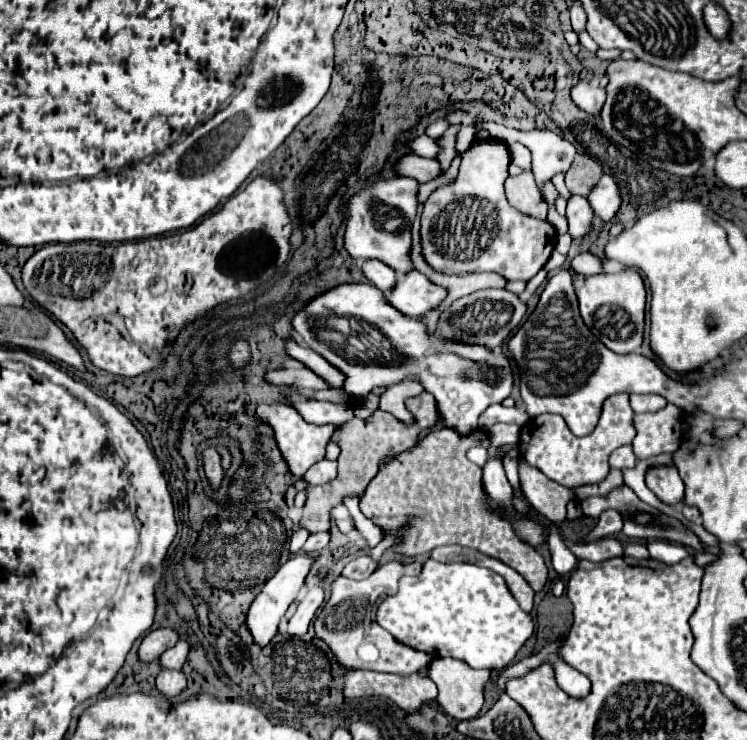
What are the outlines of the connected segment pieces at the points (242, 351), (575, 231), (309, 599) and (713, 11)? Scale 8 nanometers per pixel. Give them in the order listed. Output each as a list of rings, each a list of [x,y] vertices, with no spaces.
[[[233,340],[231,342],[231,350],[227,352],[227,358],[229,358],[231,366],[235,366],[235,368],[245,366],[249,362],[249,358],[251,358],[247,342],[245,340]]]
[[[571,196],[567,202],[567,220],[569,220],[569,234],[573,238],[583,238],[593,230],[593,210],[583,196]]]
[[[321,586],[309,590],[309,592],[301,598],[301,602],[299,602],[299,606],[297,606],[297,610],[295,610],[295,614],[291,616],[291,620],[289,620],[289,624],[287,624],[287,632],[289,632],[291,636],[303,636],[303,634],[307,632],[307,628],[309,628],[309,624],[311,624],[315,612],[317,612],[319,606],[323,604],[323,600],[325,600],[325,590],[323,590]]]
[[[709,4],[705,8],[703,18],[705,18],[705,26],[713,34],[713,38],[717,38],[717,40],[727,38],[729,30],[731,30],[731,22],[729,22],[729,14],[725,14],[725,8],[721,8],[719,4]]]

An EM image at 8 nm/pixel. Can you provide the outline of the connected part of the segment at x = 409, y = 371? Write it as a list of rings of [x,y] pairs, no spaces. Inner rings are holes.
[[[343,284],[317,296],[293,318],[293,326],[311,350],[345,374],[345,392],[367,396],[375,388],[417,380],[435,396],[445,426],[461,436],[477,428],[477,418],[489,404],[503,402],[513,390],[513,368],[503,350],[493,352],[487,346],[469,346],[441,338],[435,332],[429,334],[425,322],[401,314],[373,284]],[[343,320],[349,324],[347,332],[335,328],[335,322],[345,326]],[[461,354],[485,354],[485,364]]]

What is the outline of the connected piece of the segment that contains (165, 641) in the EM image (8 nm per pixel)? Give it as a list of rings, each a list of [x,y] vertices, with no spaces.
[[[157,628],[157,630],[151,630],[143,642],[141,642],[141,648],[139,648],[139,658],[143,662],[153,662],[157,660],[167,648],[171,648],[175,642],[179,640],[179,634],[175,628]]]

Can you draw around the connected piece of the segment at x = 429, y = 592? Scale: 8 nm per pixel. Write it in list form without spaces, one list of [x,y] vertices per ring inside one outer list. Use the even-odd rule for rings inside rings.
[[[431,558],[423,564],[419,576],[401,578],[397,594],[387,596],[379,604],[375,620],[399,642],[419,652],[437,658],[451,656],[467,662],[471,668],[498,673],[508,667],[517,654],[509,650],[519,650],[526,635],[534,631],[531,616],[521,610],[499,574],[477,564],[439,564]]]

